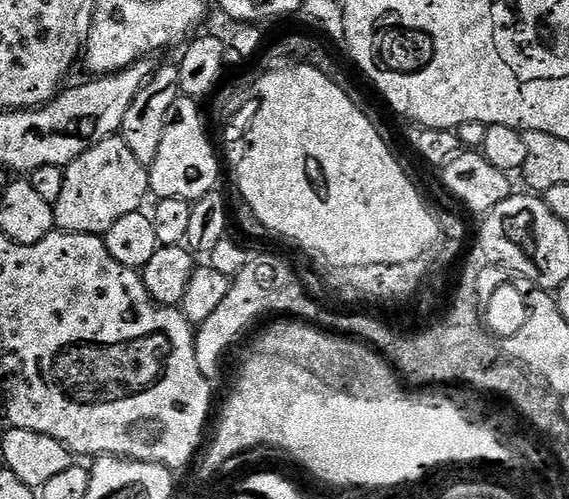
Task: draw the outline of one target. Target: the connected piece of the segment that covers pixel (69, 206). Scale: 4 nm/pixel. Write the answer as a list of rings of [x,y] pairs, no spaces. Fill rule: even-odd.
[[[116,135],[89,147],[81,156],[64,168],[65,188],[61,191],[61,199],[54,205],[55,224],[64,233],[93,233],[105,235],[117,219],[124,215],[133,215],[144,208],[143,200],[149,197],[151,174],[148,166],[137,163],[133,151],[124,143],[122,136]]]

